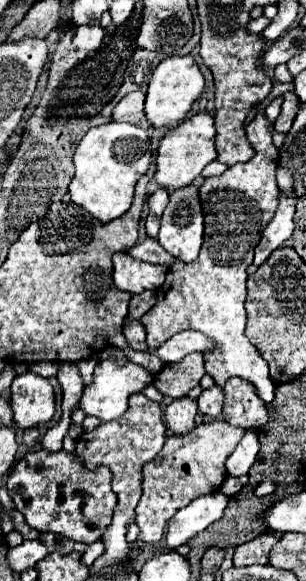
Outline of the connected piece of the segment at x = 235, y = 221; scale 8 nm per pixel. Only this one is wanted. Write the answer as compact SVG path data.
M258 113L256 119L246 125L246 135L256 151L254 157L248 163L228 167L220 177L206 179L200 187L206 225L200 257L192 263L174 259L166 283L156 291L154 307L140 317L140 323L146 329L146 343L152 351L184 329L196 329L212 337L218 343L218 351L206 353L206 373L214 377L216 385L224 385L230 377L242 377L256 387L256 393L264 403L272 403L274 383L268 375L268 363L244 335L244 299L248 279L246 269L252 265L254 247L278 205L280 189L274 177L278 151L272 143L272 133L264 113Z

